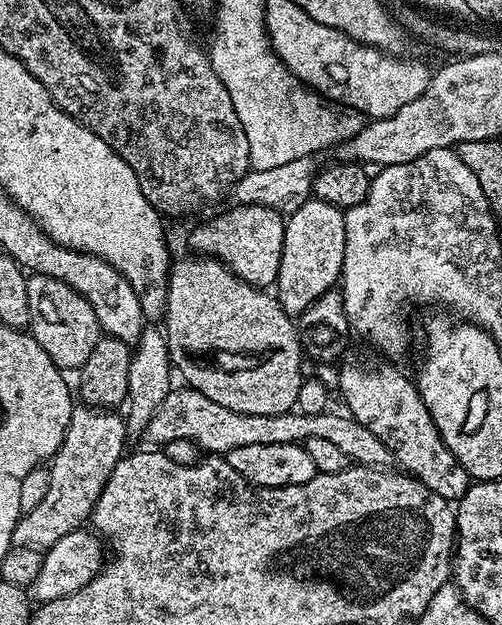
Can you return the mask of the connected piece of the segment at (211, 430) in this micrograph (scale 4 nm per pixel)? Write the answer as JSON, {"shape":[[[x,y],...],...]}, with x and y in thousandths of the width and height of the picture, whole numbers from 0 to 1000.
{"shape":[[[359,616],[337,626],[331,642],[315,648],[315,661],[299,667],[299,680],[291,680],[285,701],[297,702],[303,707],[297,710],[303,712],[378,709],[406,725],[452,725],[458,718],[482,718],[482,712],[604,712],[614,702],[643,699],[647,706],[681,718],[681,725],[689,725],[689,731],[703,742],[719,747],[773,744],[783,739],[769,712],[761,712],[761,706],[753,706],[753,699],[745,699],[745,693],[737,693],[729,680],[685,661],[667,664],[665,658],[655,654],[631,664],[604,664],[588,654],[560,664],[466,661],[466,654],[450,654],[450,648],[418,642],[418,635],[394,629],[382,619]]]}

